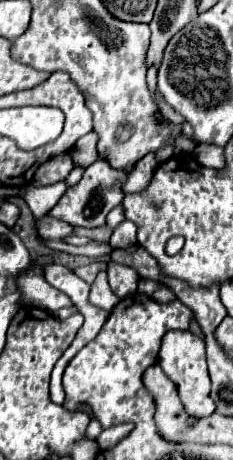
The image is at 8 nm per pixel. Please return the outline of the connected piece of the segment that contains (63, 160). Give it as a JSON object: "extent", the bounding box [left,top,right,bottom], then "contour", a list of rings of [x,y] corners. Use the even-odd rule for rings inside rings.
{"extent":[34,154,74,186],"contour":[[[70,154],[54,156],[54,158],[46,160],[46,162],[36,170],[34,184],[36,184],[36,186],[46,186],[46,184],[60,182],[60,180],[64,180],[64,178],[70,174],[72,168],[74,168],[74,164],[72,164]]]}

